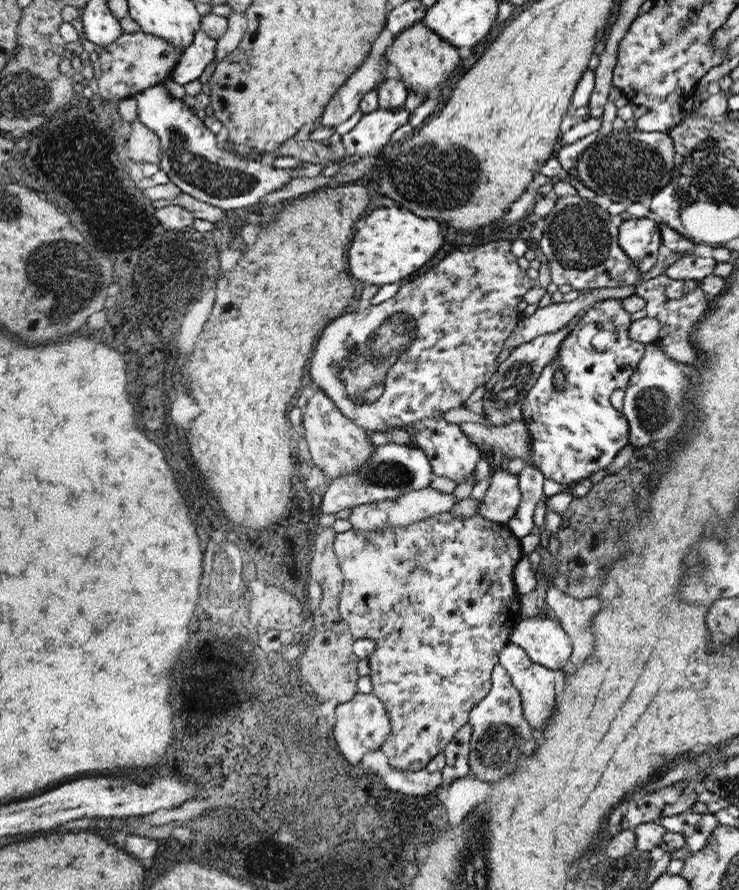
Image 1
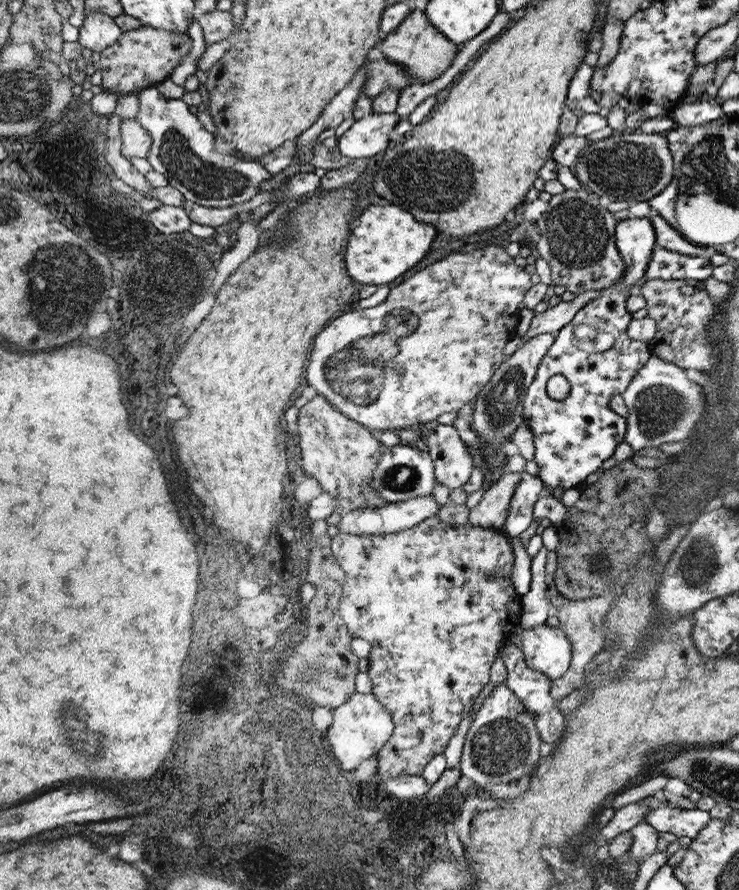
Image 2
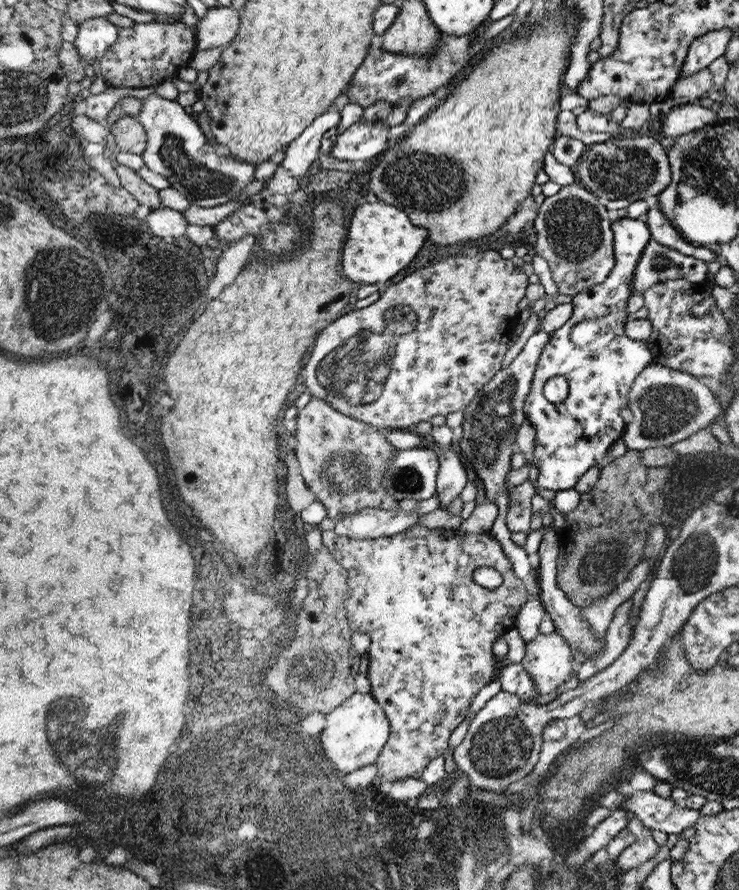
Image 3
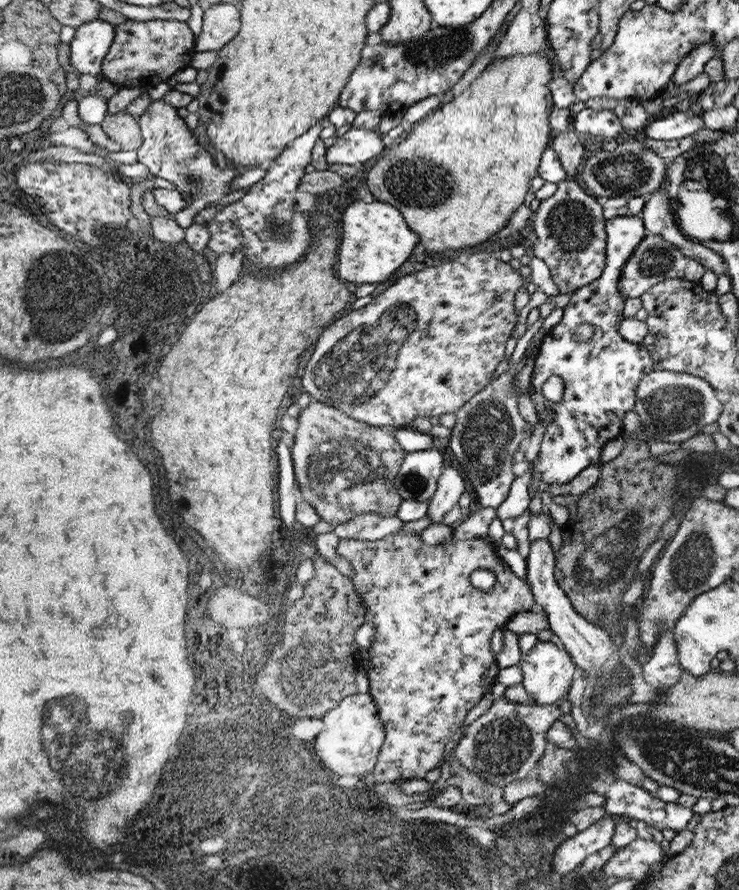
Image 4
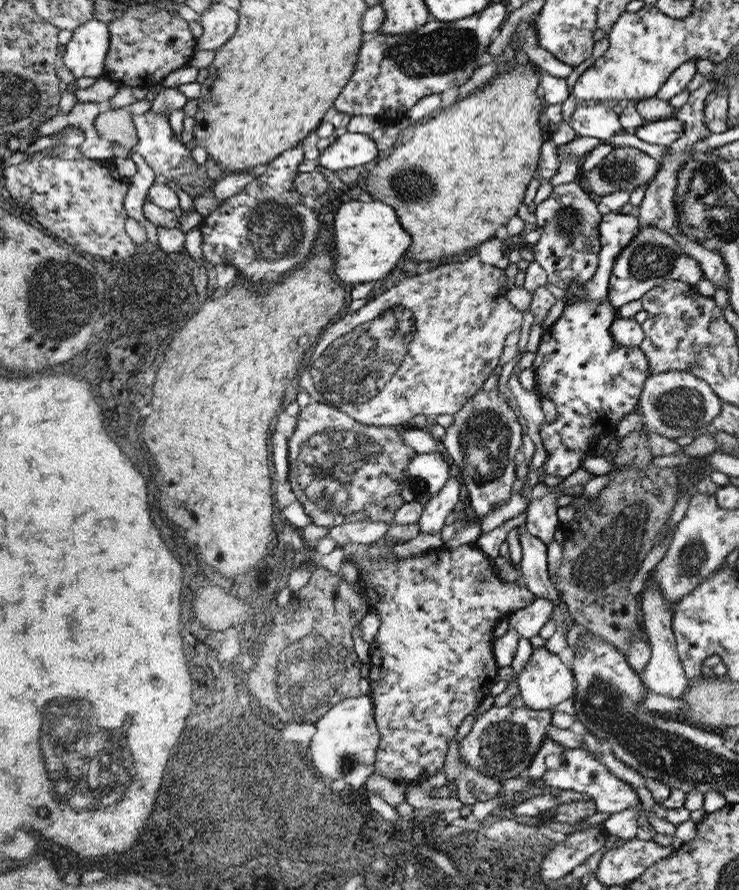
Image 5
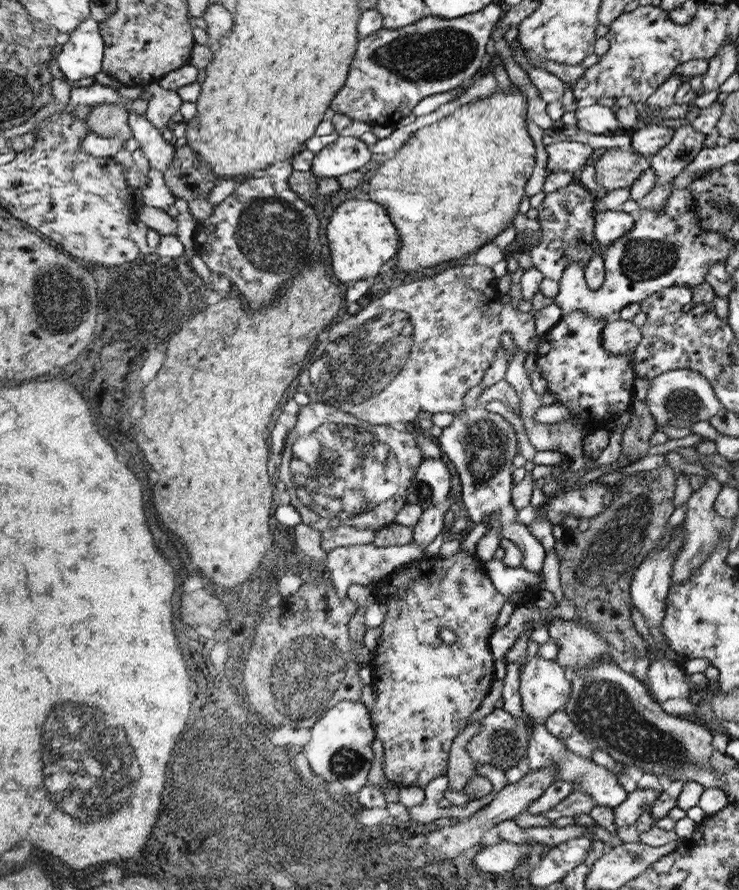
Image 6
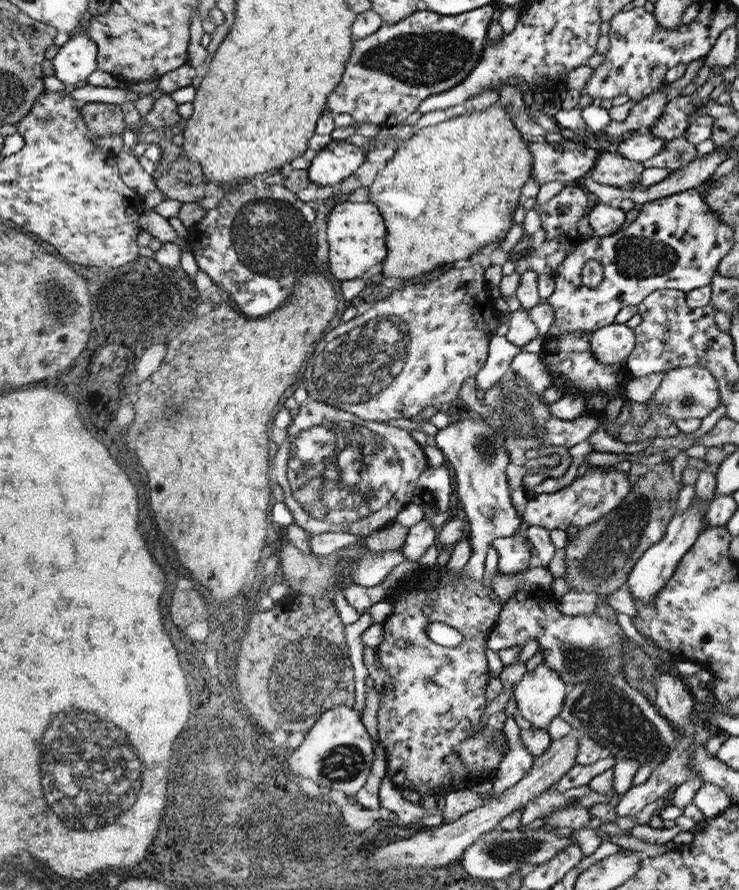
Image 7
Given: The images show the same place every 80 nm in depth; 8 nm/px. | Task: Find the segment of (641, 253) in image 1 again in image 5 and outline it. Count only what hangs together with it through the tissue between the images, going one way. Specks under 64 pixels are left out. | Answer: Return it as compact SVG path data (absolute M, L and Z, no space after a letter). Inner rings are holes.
M617 212L602 213L602 220L598 223L599 241L601 244L600 256L596 272L584 283L582 288L587 290L587 298L568 304L558 320L543 333L536 357L533 361L535 372L535 387L540 400L546 398L556 404L557 418L551 423L544 423L540 427L540 436L543 445L549 453L548 460L535 473L542 473L548 477L548 481L563 481L584 463L584 458L590 455L589 450L593 442L600 435L612 435L618 422L625 414L636 412L639 397L643 393L643 384L646 382L649 372L648 359L639 346L619 346L613 341L610 334L611 324L616 318L614 308L607 300L607 292L610 291L610 280L614 274L615 259L620 258L624 247L638 234L641 229L639 217Z

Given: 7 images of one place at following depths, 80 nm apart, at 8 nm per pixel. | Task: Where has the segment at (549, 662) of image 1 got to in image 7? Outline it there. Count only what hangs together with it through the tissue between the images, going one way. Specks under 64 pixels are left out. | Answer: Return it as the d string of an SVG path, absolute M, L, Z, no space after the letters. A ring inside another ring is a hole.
M540 663L523 675L513 693L520 714L536 728L547 730L550 721L560 714L569 689L556 670Z

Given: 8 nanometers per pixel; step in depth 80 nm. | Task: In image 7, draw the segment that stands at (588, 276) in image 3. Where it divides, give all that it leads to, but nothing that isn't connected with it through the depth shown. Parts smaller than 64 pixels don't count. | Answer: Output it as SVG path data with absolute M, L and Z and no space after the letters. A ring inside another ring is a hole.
M576 184L565 186L556 197L551 198L543 208L541 208L541 226L546 230L546 245L536 251L527 253L530 269L537 274L546 273L554 275L555 268L563 261L572 250L586 239L578 237L578 220L586 220L592 204L592 198L585 188Z

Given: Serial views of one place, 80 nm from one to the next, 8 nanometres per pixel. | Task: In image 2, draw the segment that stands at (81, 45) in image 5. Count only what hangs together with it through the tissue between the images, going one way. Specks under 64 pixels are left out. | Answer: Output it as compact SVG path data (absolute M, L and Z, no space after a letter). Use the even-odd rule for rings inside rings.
M93 10L89 12L79 28L79 43L83 48L101 53L111 47L122 34L123 30L107 13Z

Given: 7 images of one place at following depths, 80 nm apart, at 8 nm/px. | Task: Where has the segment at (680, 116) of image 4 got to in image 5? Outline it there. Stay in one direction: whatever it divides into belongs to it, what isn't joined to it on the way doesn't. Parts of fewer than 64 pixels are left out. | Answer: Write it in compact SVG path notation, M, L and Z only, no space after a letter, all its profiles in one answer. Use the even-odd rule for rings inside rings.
M675 117L664 121L648 121L633 132L642 142L668 147L684 134L684 123Z

